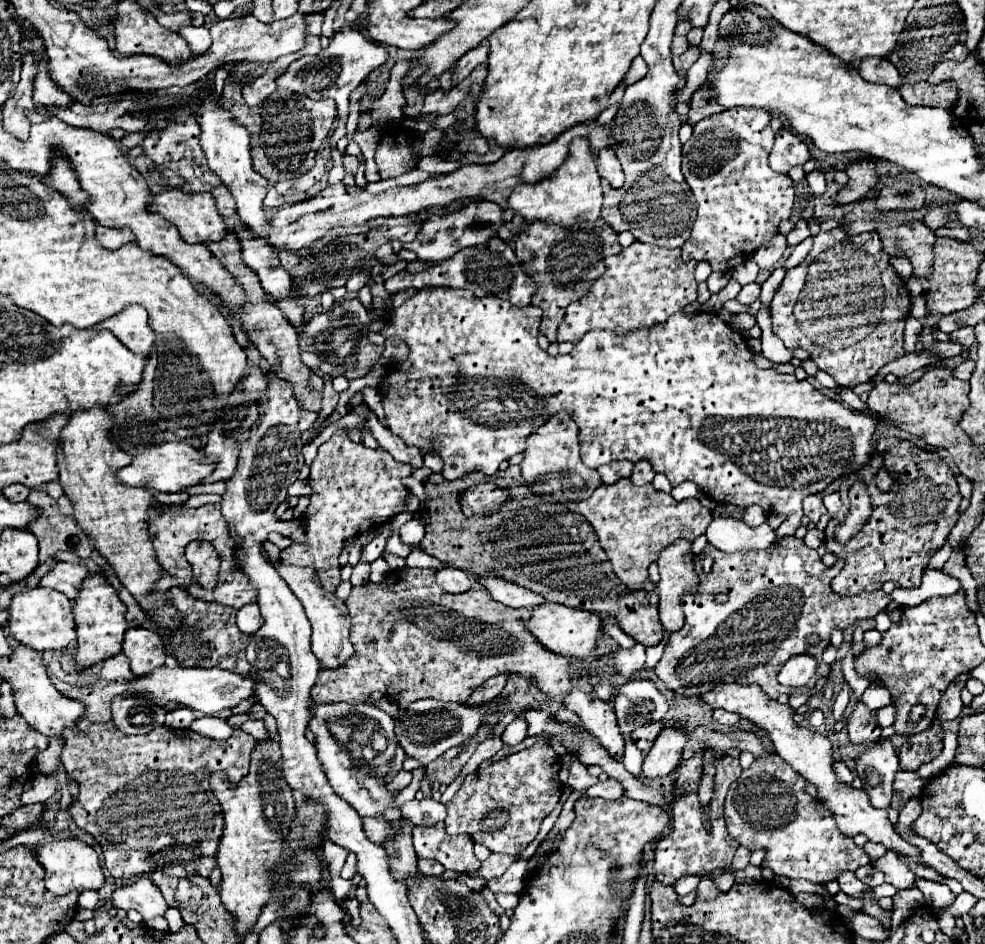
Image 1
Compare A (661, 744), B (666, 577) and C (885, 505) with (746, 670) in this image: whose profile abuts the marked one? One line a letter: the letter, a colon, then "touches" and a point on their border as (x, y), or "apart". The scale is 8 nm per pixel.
A: apart
B: touches (681, 604)
C: touches (850, 596)

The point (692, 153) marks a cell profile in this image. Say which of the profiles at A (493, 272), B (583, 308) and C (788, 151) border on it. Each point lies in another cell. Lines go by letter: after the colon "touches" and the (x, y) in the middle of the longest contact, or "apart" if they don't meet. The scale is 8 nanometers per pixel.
A: apart
B: touches (684, 259)
C: touches (768, 159)

